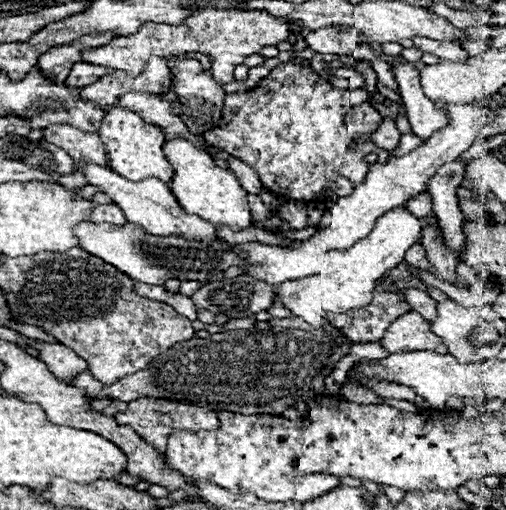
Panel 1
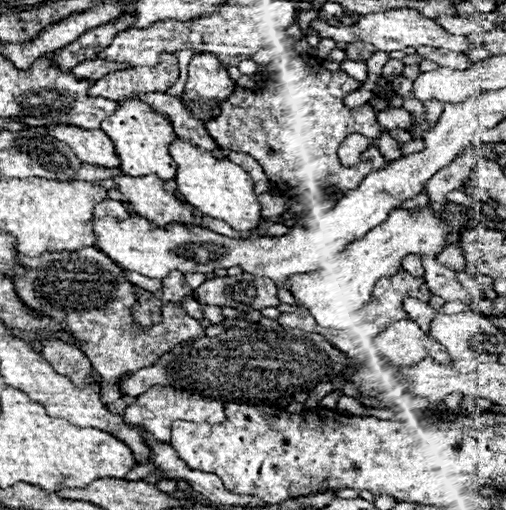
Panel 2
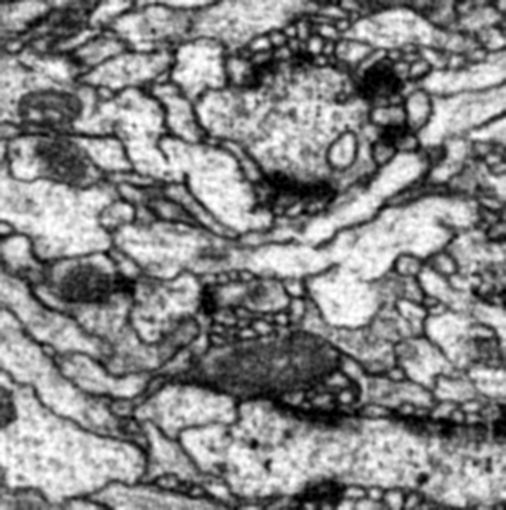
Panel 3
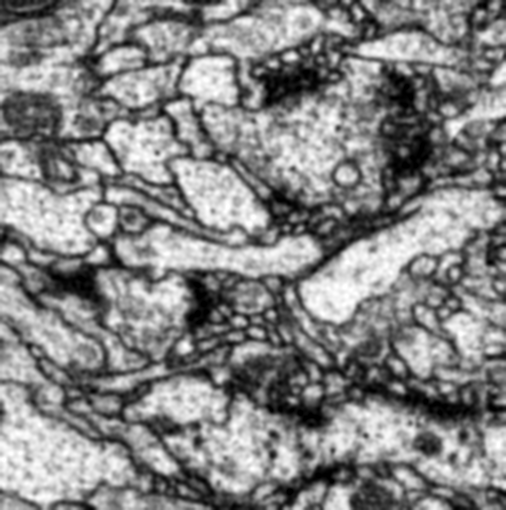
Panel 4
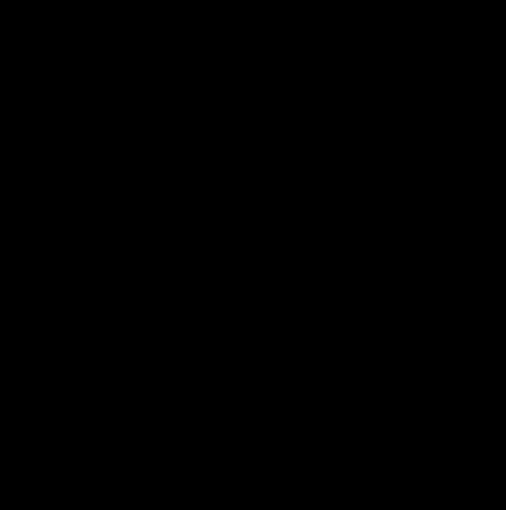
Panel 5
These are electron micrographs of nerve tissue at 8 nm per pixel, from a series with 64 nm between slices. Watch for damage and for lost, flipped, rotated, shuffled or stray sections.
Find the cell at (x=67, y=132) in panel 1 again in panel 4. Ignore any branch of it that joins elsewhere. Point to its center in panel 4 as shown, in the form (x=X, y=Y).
(x=95, y=154)

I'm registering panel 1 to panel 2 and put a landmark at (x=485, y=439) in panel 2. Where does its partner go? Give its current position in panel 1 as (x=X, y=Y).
(x=488, y=433)

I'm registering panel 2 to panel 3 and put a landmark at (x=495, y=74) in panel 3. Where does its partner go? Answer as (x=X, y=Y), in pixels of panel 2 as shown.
(x=504, y=77)

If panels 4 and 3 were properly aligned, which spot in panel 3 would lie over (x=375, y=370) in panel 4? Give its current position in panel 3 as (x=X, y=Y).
(x=382, y=386)

